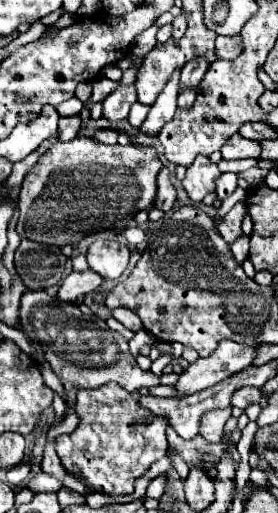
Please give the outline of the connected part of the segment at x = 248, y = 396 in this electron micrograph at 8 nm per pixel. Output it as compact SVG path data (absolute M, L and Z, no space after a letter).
M254 386L240 388L240 390L234 392L234 396L232 396L232 406L240 408L240 410L246 410L246 406L258 404L258 402L260 402L260 396L262 396L262 390L260 390L260 388L254 388Z

